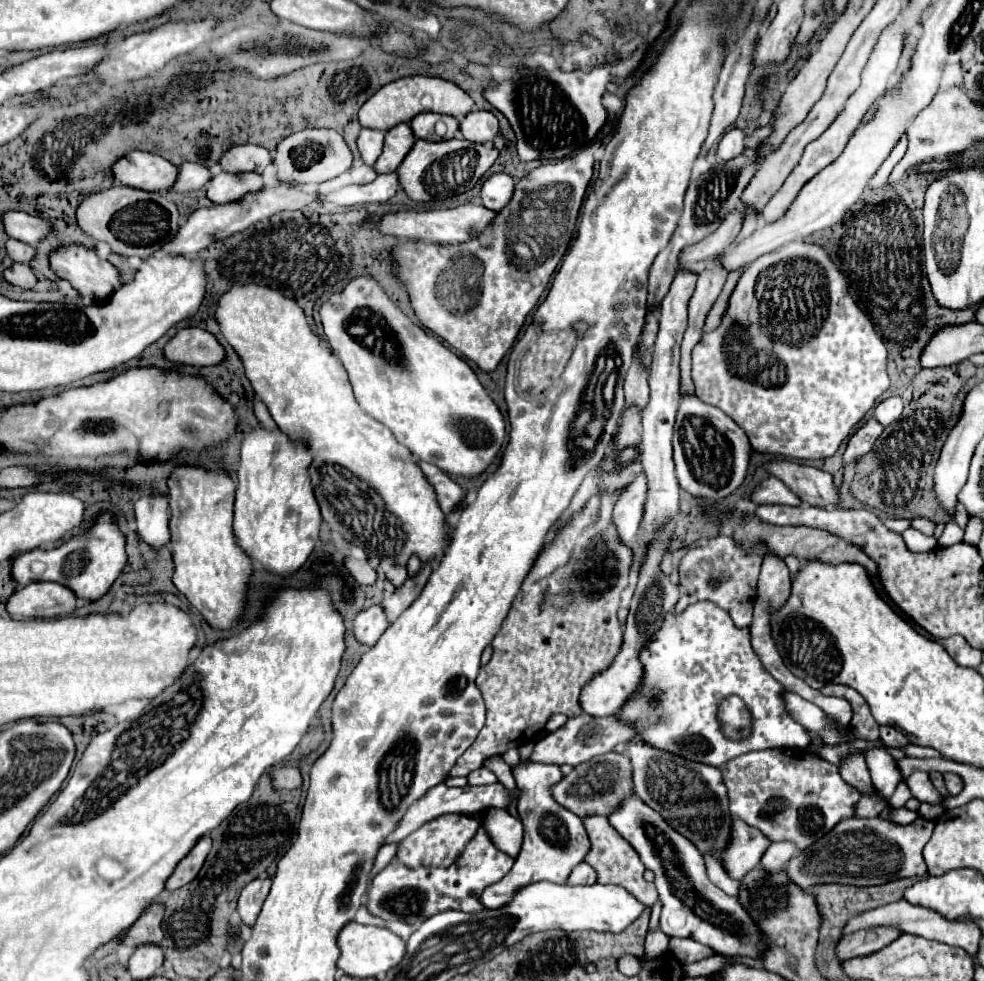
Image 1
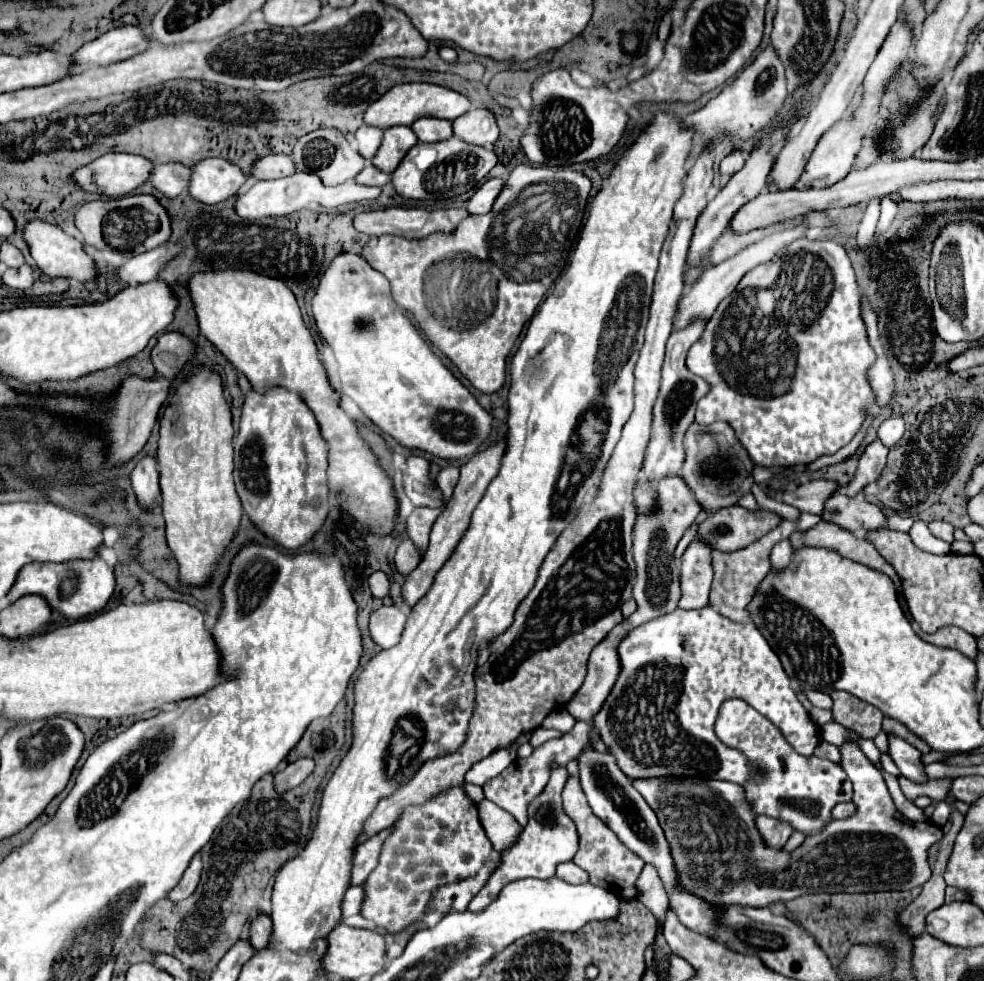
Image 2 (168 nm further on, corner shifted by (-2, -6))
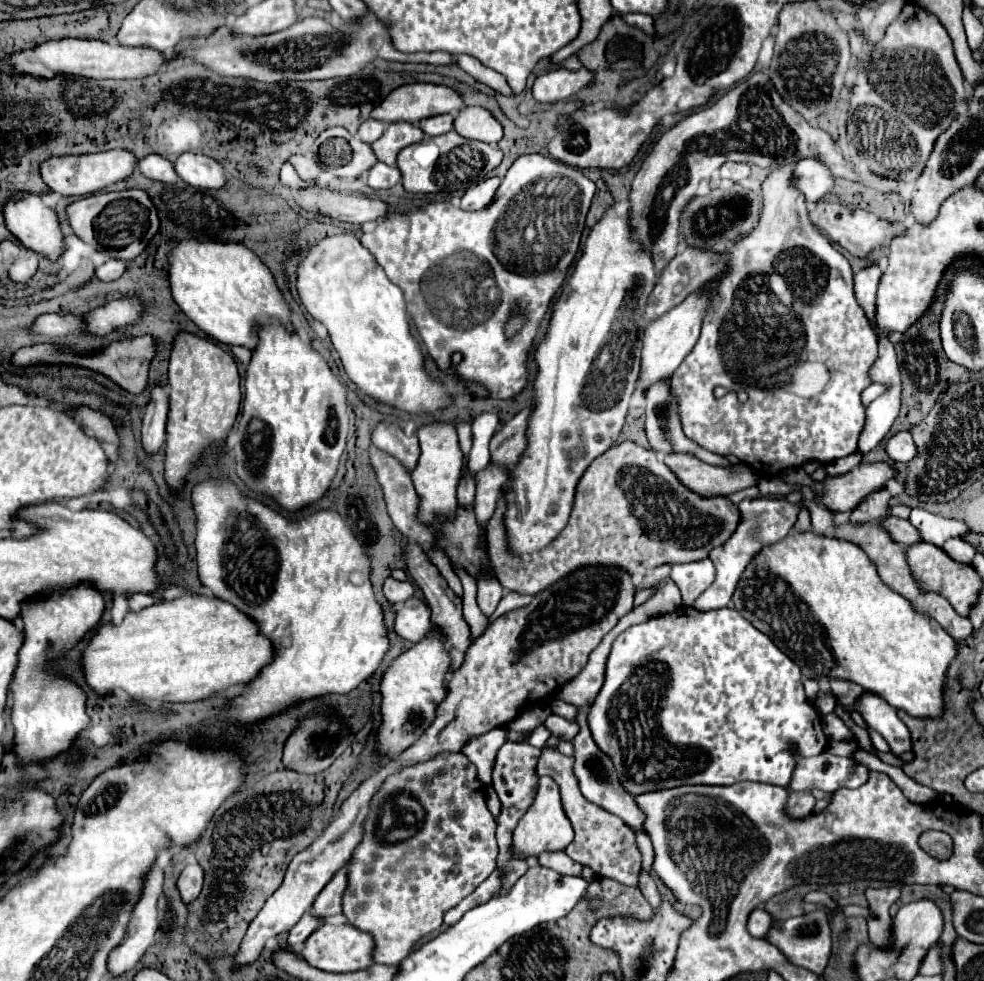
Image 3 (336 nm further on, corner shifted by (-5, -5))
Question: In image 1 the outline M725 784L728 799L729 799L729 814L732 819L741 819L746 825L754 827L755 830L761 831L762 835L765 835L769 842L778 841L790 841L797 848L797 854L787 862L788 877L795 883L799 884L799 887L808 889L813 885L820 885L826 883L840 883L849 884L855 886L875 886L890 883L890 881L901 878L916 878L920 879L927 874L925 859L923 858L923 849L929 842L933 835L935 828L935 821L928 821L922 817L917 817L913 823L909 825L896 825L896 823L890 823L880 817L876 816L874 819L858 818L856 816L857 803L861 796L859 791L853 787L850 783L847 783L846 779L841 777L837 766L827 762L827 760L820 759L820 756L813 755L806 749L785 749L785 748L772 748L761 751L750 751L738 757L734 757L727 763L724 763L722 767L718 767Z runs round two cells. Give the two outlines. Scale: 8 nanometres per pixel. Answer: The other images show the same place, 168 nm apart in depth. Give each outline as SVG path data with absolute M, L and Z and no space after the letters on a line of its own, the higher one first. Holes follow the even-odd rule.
M772 748L750 751L734 757L718 768L726 787L731 818L741 819L746 825L761 831L769 842L790 841L797 848L797 853L809 850L809 847L824 838L843 819L856 817L855 807L862 796L841 777L837 766L806 749Z
M878 816L843 819L809 850L797 853L787 862L788 877L806 890L826 883L875 886L901 878L920 879L927 874L923 849L934 828L935 821L920 816L909 825L896 825Z

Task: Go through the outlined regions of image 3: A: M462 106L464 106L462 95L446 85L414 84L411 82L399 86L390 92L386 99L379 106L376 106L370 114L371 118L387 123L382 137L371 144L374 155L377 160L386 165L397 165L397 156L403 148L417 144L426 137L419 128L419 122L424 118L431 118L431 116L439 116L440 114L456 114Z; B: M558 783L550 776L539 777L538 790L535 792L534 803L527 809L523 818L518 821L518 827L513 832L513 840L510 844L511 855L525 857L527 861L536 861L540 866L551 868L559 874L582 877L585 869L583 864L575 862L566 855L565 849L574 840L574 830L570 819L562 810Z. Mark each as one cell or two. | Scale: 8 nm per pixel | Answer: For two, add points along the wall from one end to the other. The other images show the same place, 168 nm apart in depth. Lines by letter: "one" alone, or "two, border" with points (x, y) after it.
A: two, border (418, 123), (395, 121), (387, 124)
B: two, border (564, 851), (543, 851), (535, 860)

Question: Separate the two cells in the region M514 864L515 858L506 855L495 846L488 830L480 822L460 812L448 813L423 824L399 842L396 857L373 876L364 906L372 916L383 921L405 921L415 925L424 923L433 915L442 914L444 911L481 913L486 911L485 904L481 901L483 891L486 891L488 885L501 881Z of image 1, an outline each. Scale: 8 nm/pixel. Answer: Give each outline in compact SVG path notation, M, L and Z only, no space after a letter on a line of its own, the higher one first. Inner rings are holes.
M460 812L441 815L438 819L433 819L423 824L422 827L419 827L419 829L416 829L399 842L396 857L401 863L412 868L449 867L457 860L458 855L461 855L464 851L466 844L473 838L480 825L480 822Z
M480 825L473 838L466 844L452 865L444 868L412 868L393 857L381 872L377 872L368 887L366 910L383 921L424 923L433 915L444 911L462 911L467 914L486 911L481 901L483 891L492 883L501 881L515 864L515 858L500 851L489 836L485 826Z

